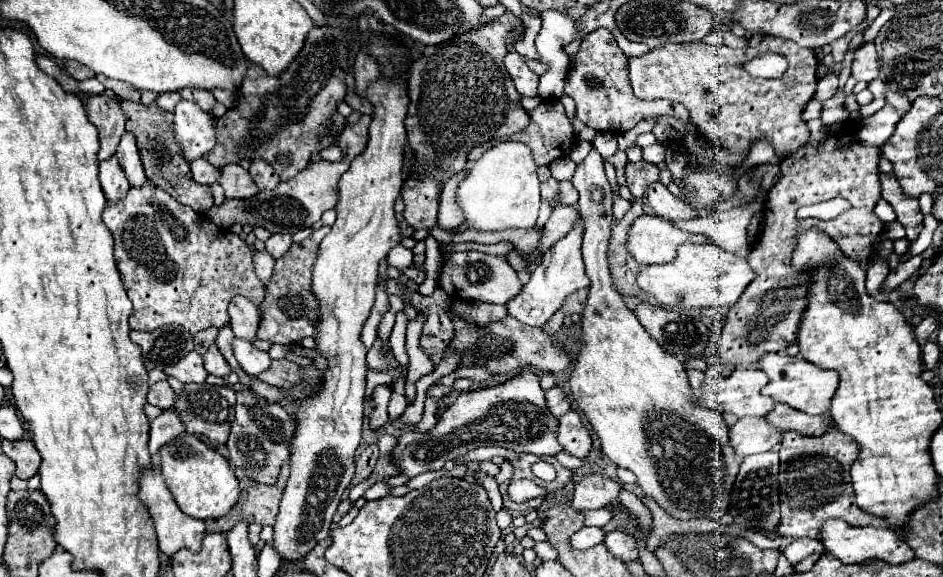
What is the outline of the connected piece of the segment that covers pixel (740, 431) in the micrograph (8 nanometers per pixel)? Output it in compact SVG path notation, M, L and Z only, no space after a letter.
M743 417L731 427L731 445L737 457L743 459L753 453L763 453L781 443L783 433L777 431L765 417Z

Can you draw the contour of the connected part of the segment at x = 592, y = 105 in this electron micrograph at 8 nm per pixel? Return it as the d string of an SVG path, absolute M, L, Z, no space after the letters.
M597 29L583 39L579 53L573 59L573 65L567 73L565 93L575 101L577 119L581 119L587 127L593 127L595 131L609 131L621 135L633 129L641 119L671 115L685 125L687 133L697 133L697 127L693 127L693 121L689 119L689 111L681 103L665 101L665 99L641 101L633 95L629 75L627 75L627 57L619 49L609 29Z

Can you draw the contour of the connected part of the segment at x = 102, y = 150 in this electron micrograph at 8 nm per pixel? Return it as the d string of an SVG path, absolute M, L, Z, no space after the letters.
M93 95L87 99L87 117L99 131L99 161L115 155L117 143L125 133L125 115L121 111L119 99L109 99L107 95Z

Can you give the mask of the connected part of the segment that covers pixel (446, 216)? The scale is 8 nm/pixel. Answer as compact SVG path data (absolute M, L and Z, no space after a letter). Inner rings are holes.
M467 171L457 173L443 187L443 193L441 193L441 209L439 209L439 227L441 229L453 229L453 227L459 227L463 223L461 209L457 207L455 193L457 193L457 183L461 183L461 179L465 179L465 175L467 175Z

